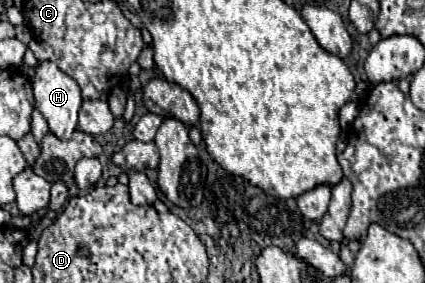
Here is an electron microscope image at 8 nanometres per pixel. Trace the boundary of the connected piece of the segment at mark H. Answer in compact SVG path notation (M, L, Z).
M41 62L35 68L35 76L31 78L31 86L33 86L33 94L35 94L35 104L37 104L39 112L43 114L43 118L47 120L49 130L57 138L69 140L71 134L75 132L77 112L81 108L81 88L79 88L79 84L73 78L69 78L65 72L61 72L55 62Z

